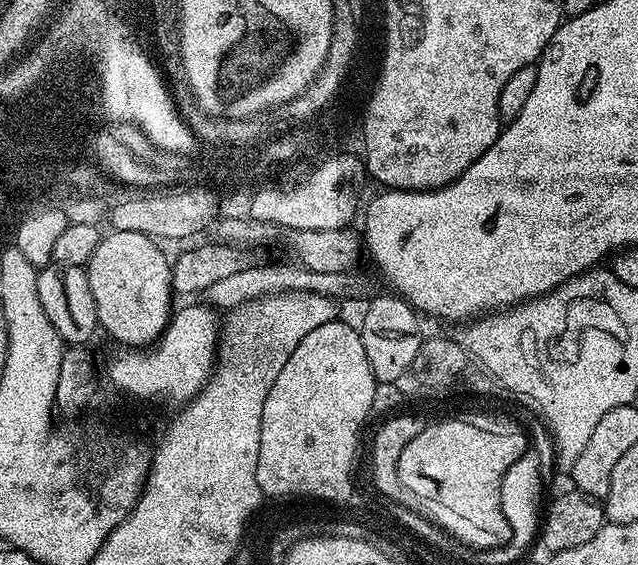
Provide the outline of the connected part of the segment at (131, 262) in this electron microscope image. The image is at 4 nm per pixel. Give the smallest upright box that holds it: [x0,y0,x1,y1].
[86,231,174,343]

